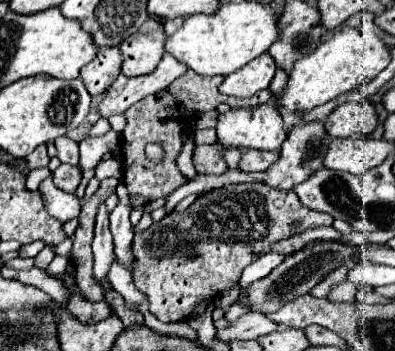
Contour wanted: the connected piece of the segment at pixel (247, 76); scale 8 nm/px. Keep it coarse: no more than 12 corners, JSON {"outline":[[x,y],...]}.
{"outline":[[269,53],[231,73],[221,93],[251,97],[269,87],[277,69]]}

